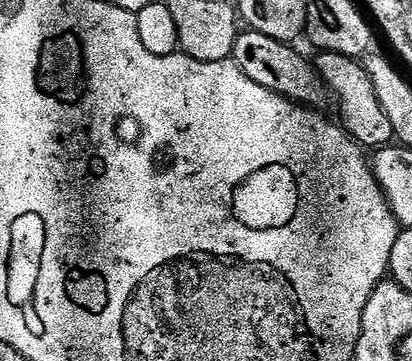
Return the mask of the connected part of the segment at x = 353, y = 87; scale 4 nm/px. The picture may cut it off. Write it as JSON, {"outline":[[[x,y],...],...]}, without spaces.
{"outline":[[[321,52],[316,56],[315,73],[331,98],[337,101],[337,106],[341,109],[339,122],[345,133],[369,152],[376,152],[381,147],[390,145],[394,141],[391,120],[387,120],[387,114],[383,112],[383,106],[375,96],[375,86],[371,84],[371,76],[367,76],[364,65],[358,59],[342,54]]]}

